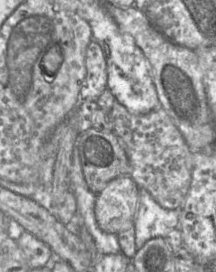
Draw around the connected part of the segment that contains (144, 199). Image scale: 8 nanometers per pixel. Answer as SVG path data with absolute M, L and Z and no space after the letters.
M139 190L138 208L134 218L137 250L152 238L164 238L169 231L178 228L178 225L179 209L163 208L147 190Z

